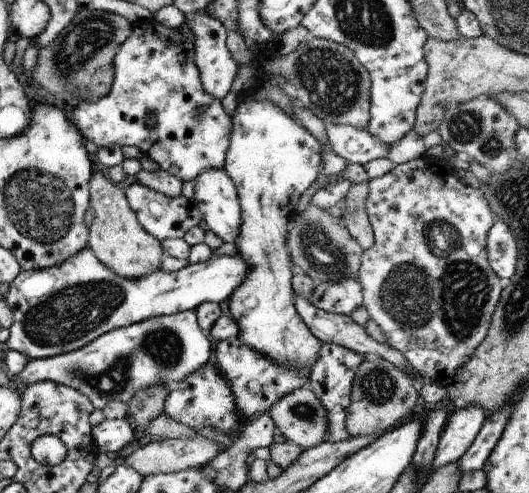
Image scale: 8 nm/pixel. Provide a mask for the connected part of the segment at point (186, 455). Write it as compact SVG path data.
M202 435L196 438L180 439L151 438L150 441L143 443L137 450L127 456L124 464L137 469L143 477L150 476L150 474L170 474L171 472L188 470L192 467L202 468L208 462L212 462L221 451L221 447L214 440Z

